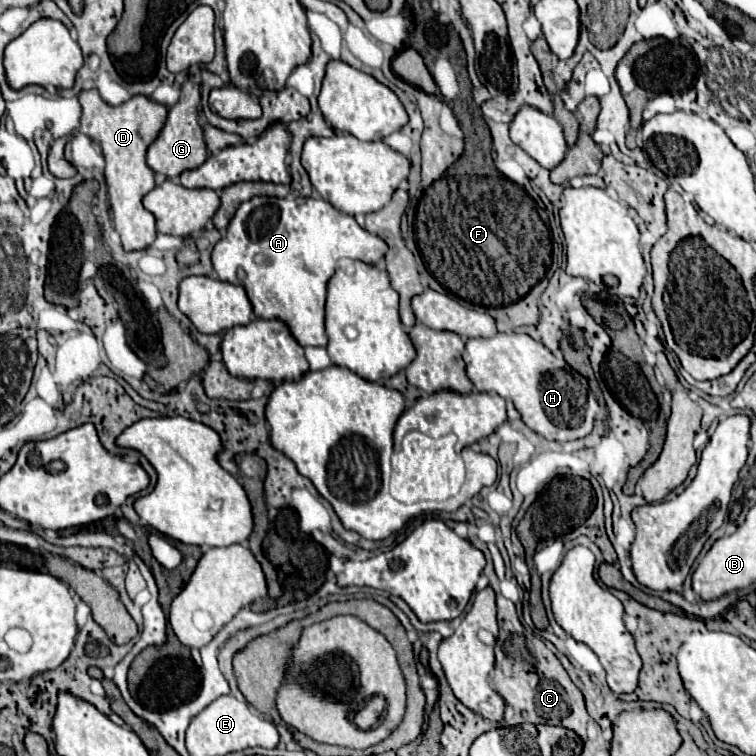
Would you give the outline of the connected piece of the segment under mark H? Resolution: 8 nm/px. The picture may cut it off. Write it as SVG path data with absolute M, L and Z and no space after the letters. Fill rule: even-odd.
M502 334L492 338L468 338L462 354L466 362L466 374L482 392L496 392L502 398L510 398L530 430L548 440L572 440L584 432L584 416L588 402L588 382L576 370L572 370L562 358L556 358L542 342L532 340L526 334ZM510 374L510 386L504 376Z

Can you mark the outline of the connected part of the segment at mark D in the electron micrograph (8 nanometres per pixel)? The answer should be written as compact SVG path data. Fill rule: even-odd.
M96 88L82 90L80 96L82 106L82 122L78 132L96 140L102 148L106 160L106 184L108 184L108 200L112 208L112 222L116 232L122 238L126 250L144 250L156 238L156 224L154 216L142 206L142 196L154 188L154 170L146 164L146 148L158 136L168 108L164 104L154 102L148 96L132 96L122 106L110 106L102 100Z

